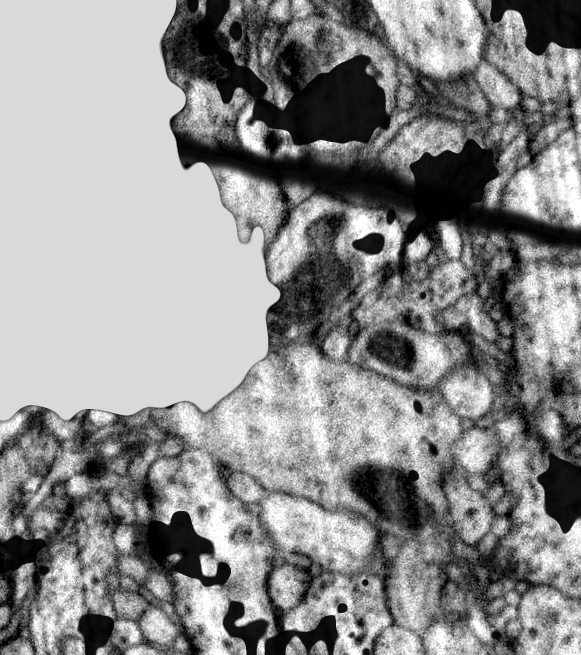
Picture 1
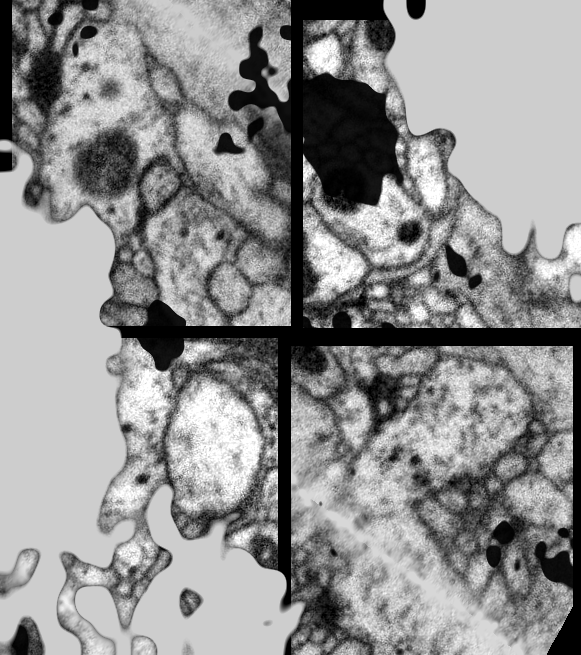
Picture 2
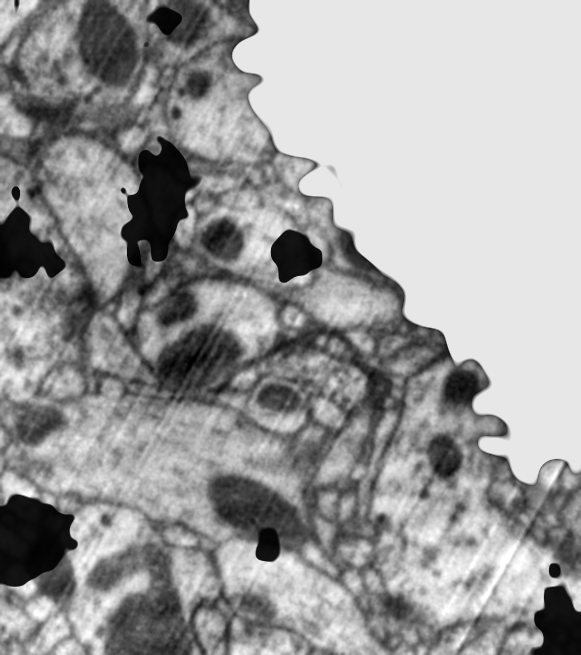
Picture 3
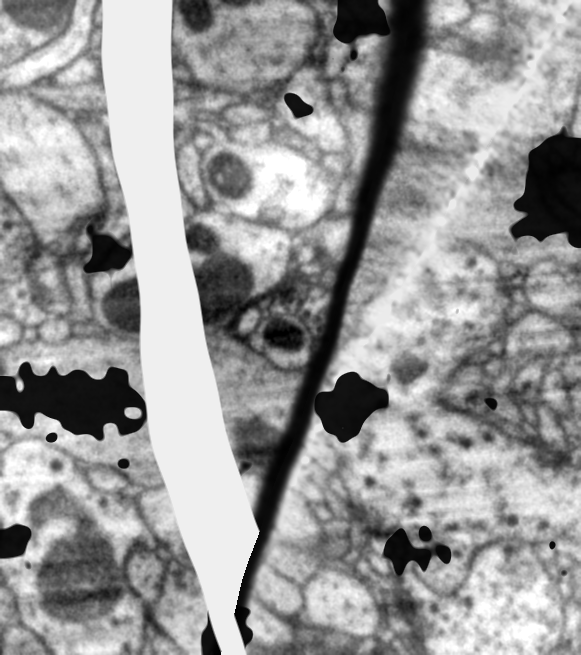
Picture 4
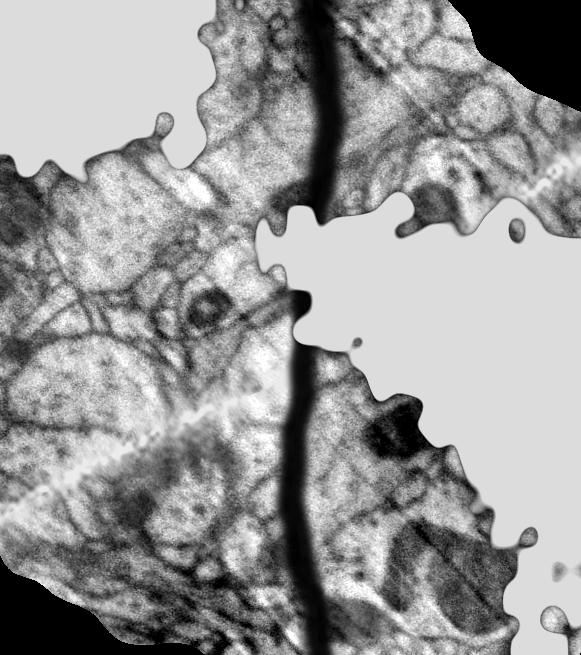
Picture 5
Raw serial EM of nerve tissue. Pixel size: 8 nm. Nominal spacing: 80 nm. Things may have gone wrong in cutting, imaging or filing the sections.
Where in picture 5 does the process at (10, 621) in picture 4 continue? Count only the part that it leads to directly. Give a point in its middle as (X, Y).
(444, 652)

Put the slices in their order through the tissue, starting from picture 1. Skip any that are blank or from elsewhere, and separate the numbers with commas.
1, 2, 4, 3, 5

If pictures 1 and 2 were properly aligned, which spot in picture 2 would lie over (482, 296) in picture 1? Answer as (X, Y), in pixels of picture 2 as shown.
(406, 354)

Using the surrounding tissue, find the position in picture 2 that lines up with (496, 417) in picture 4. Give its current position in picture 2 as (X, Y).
(460, 553)

